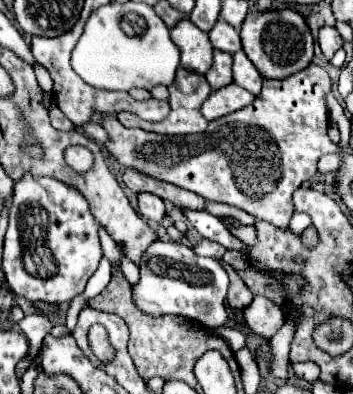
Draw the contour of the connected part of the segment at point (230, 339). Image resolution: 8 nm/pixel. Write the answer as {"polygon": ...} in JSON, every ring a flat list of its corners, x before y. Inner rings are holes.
{"polygon":[[208,328,206,332,224,338,226,344,232,348,232,352,238,352,244,346,244,332,238,328]]}

